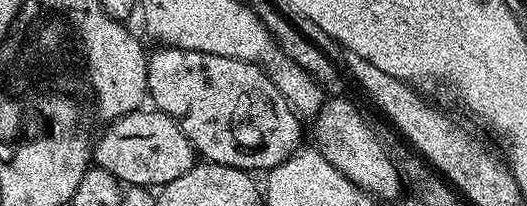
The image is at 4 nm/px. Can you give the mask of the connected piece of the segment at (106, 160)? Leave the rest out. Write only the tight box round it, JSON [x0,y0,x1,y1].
[92,108,196,188]

